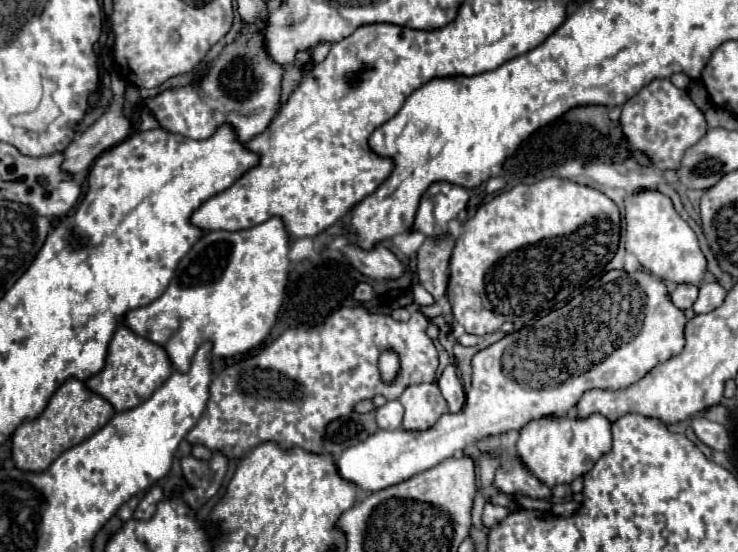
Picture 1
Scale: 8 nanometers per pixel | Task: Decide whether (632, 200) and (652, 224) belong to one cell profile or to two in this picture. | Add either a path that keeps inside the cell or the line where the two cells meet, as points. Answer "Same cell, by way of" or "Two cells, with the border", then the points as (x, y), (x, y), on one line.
Same cell, by way of (645, 208)

